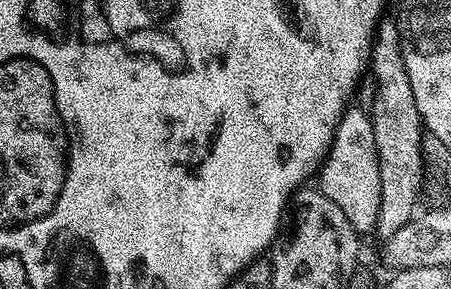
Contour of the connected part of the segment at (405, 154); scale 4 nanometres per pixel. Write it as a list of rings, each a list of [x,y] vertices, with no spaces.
[[[389,16],[382,17],[373,33],[373,47],[369,53],[368,69],[373,70],[373,82],[377,85],[377,95],[373,98],[371,117],[375,128],[375,152],[379,156],[379,216],[377,217],[376,233],[390,236],[399,232],[418,213],[417,201],[421,198],[421,181],[425,178],[427,163],[421,153],[423,127],[419,108],[415,104],[415,92],[411,92],[411,80],[407,80],[407,64],[403,64],[401,51],[401,28]]]

